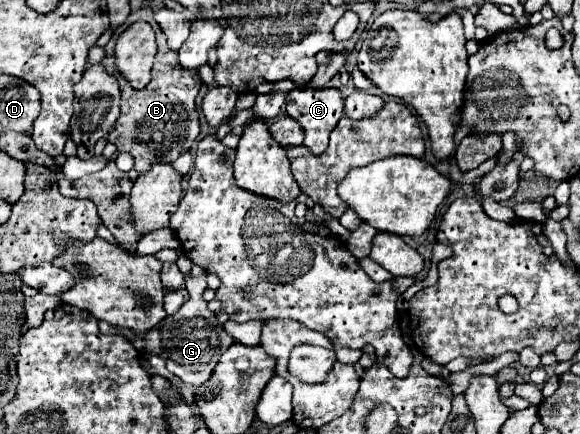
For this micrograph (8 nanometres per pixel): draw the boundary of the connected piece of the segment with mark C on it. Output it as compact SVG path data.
M293 88L287 94L287 116L303 128L303 146L307 146L311 154L323 154L329 134L343 116L341 92L335 88Z

